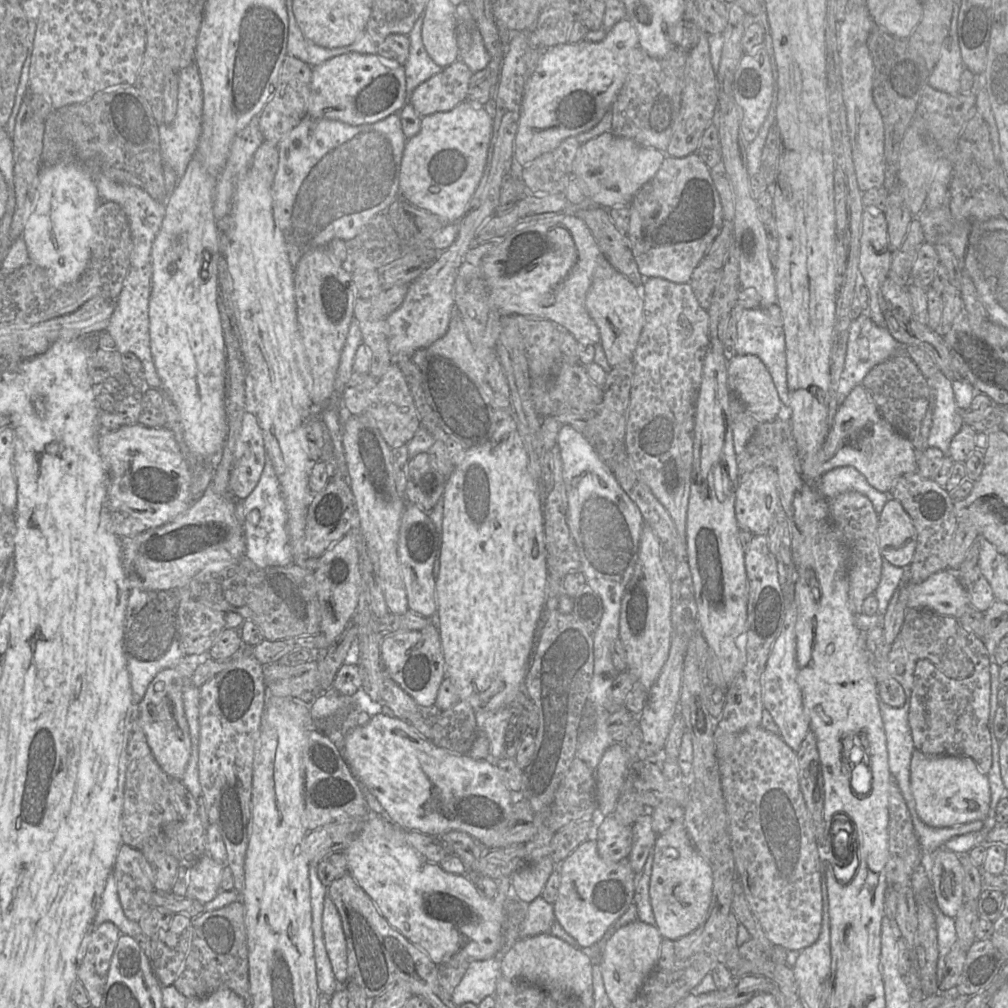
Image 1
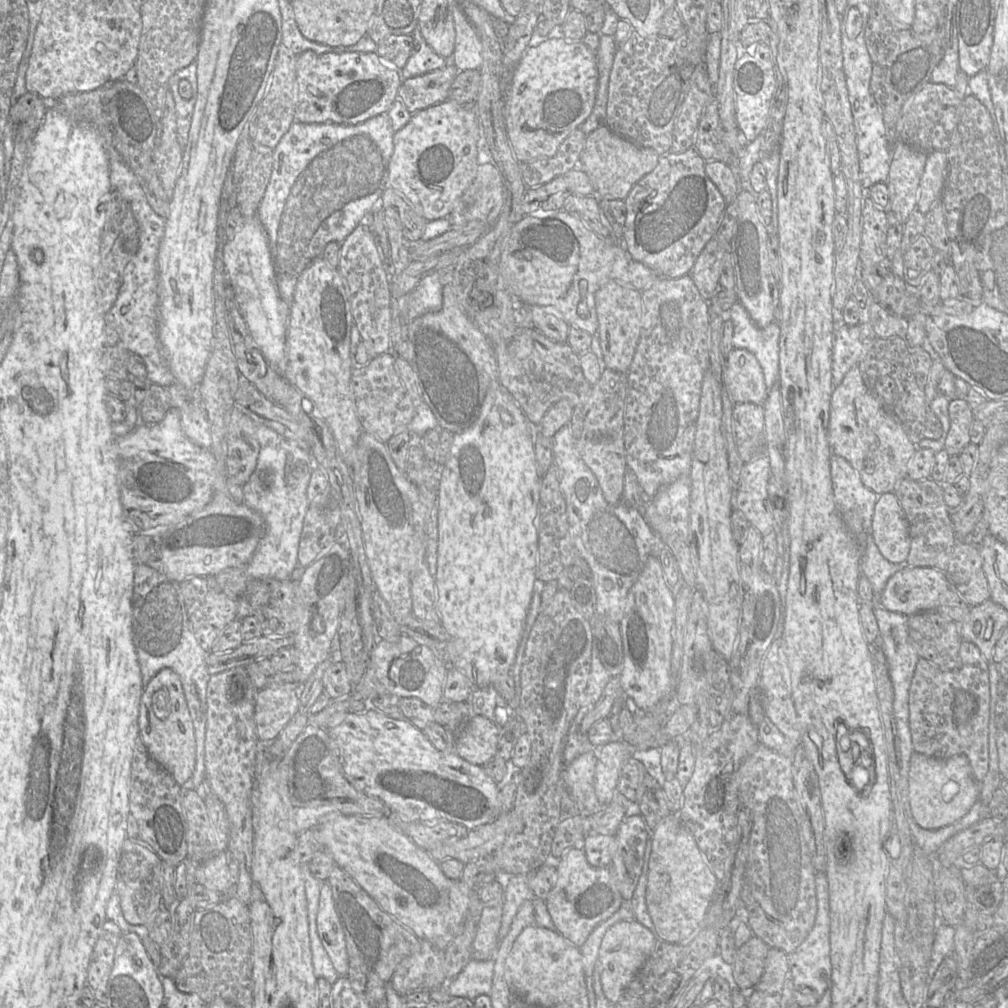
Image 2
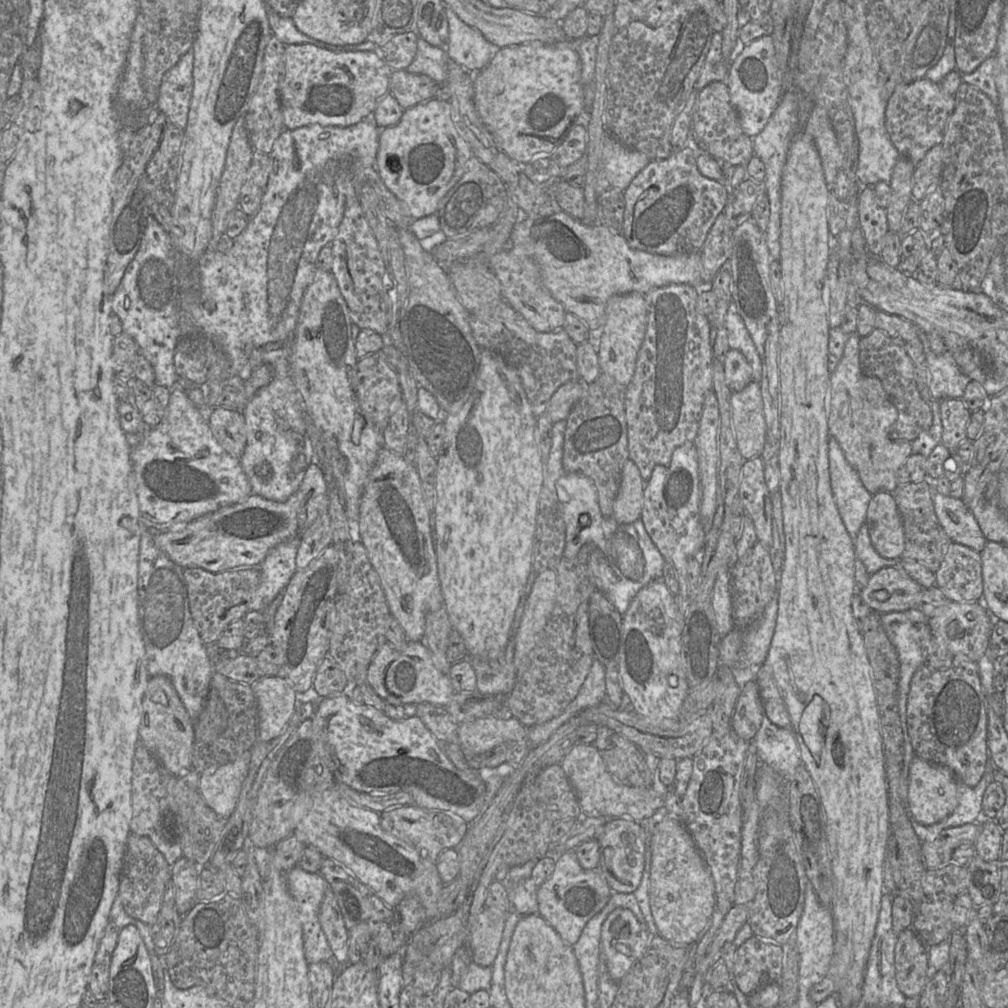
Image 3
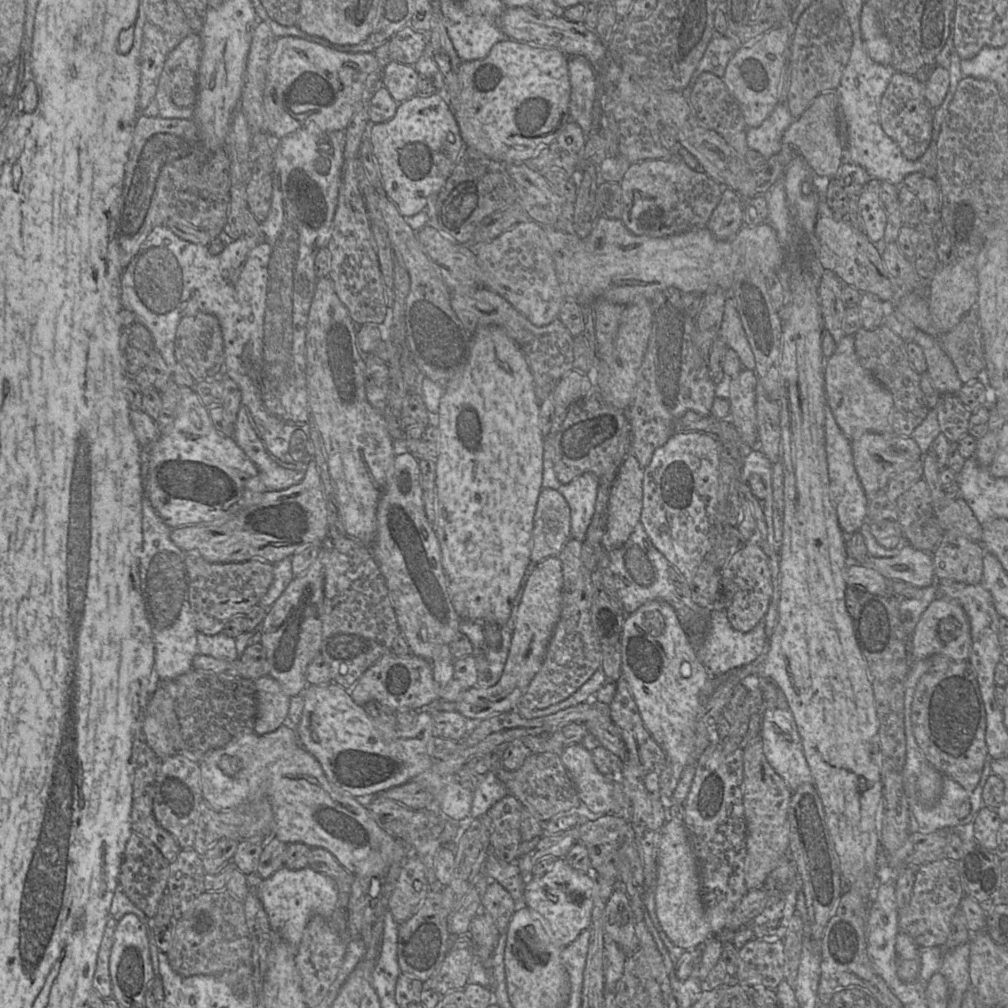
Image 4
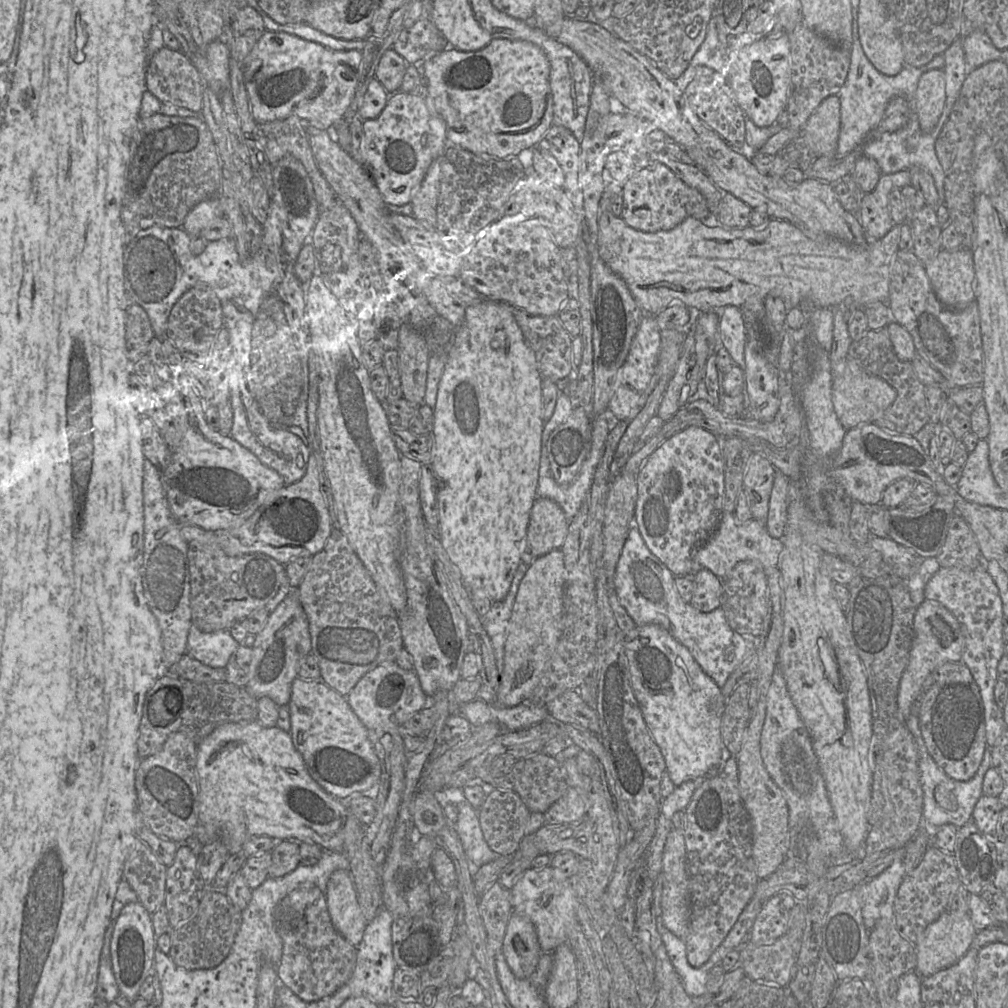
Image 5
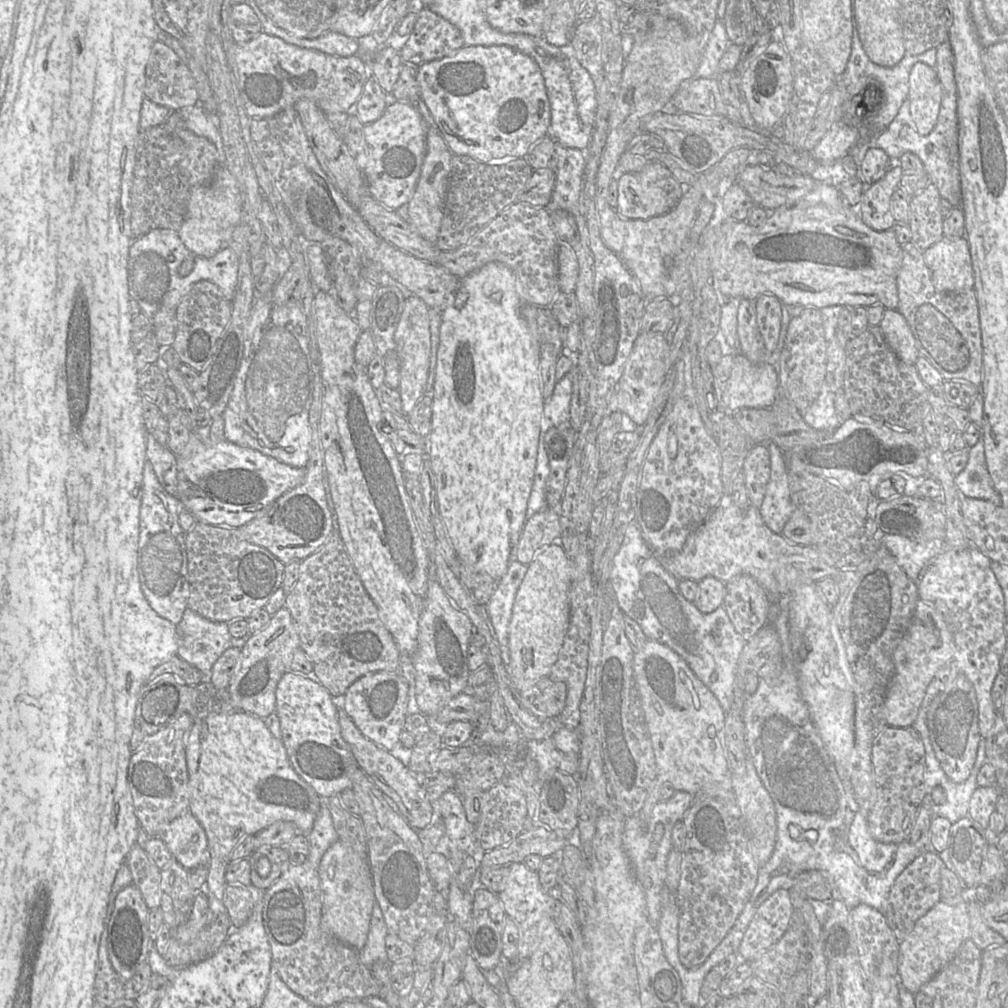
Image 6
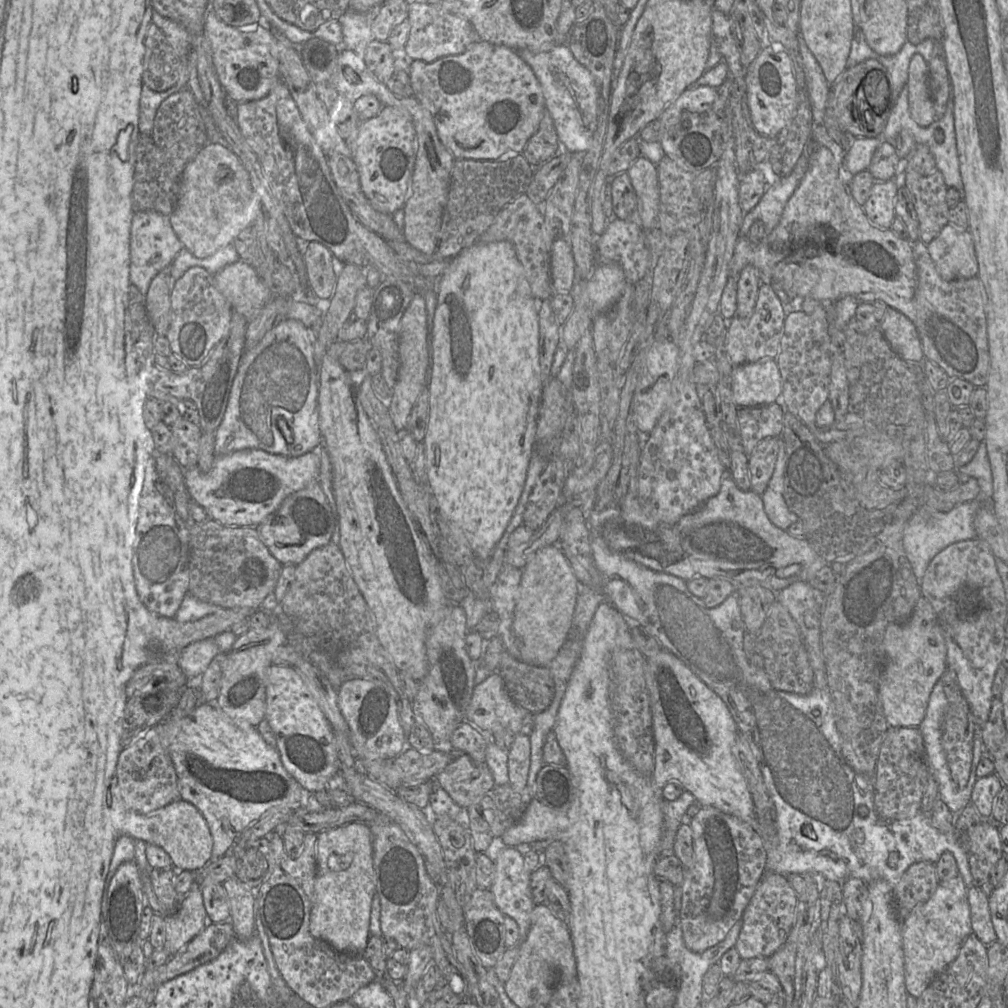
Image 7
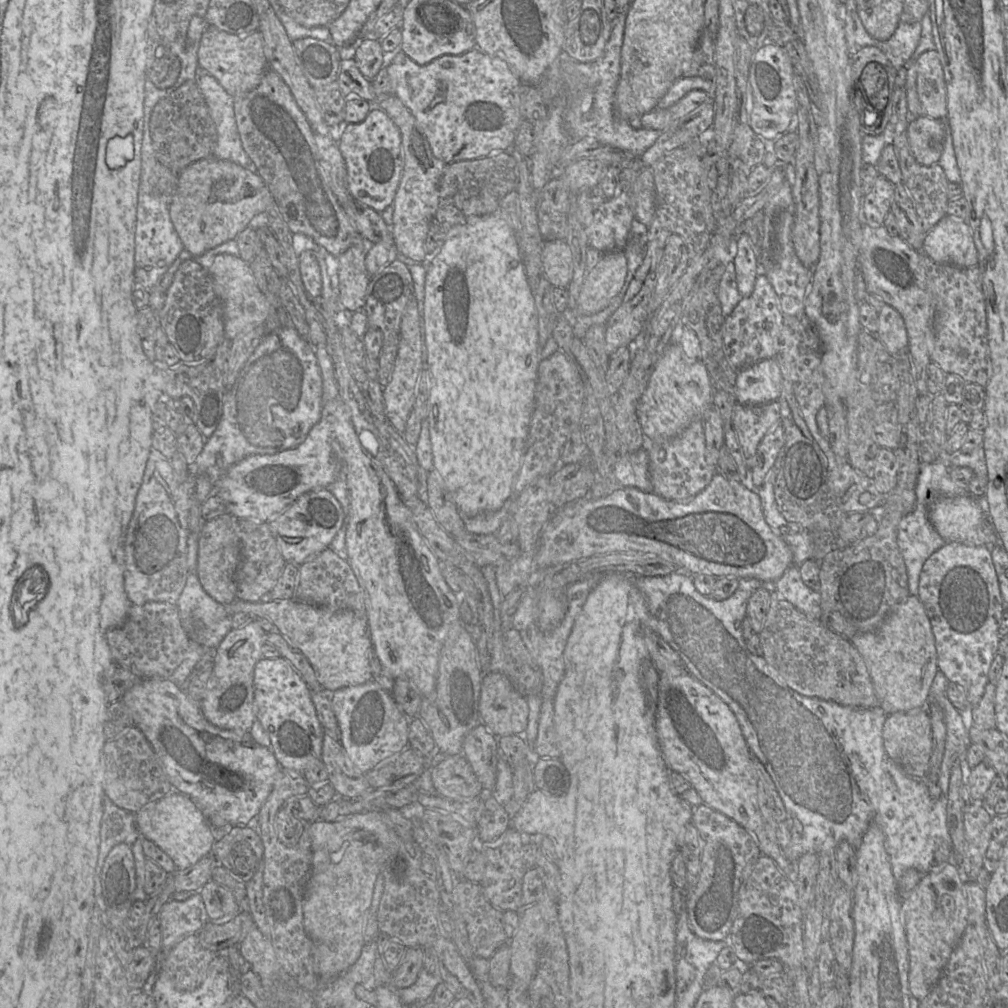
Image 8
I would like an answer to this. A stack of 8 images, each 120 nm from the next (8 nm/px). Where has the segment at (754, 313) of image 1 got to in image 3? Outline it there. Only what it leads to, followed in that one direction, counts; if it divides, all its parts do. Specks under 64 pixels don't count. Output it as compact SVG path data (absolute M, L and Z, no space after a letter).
M730 301L724 320L724 327L728 334L730 349L740 351L748 361L752 369L752 380L760 382L762 363L751 336L738 313L734 301Z

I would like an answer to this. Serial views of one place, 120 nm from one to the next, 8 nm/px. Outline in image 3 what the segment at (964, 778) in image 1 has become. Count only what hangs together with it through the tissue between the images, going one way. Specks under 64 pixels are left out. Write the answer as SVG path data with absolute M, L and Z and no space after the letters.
M915 756L910 766L909 805L913 817L925 825L947 818L957 807L957 787L961 783L947 767L931 763Z

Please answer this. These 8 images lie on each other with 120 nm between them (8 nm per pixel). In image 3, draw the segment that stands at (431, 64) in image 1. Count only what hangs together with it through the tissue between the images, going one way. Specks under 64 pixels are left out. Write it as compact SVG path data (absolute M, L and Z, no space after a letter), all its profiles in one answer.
M418 37L415 58L406 70L412 74L426 75L436 83L442 83L447 78L448 60L445 48L432 46Z

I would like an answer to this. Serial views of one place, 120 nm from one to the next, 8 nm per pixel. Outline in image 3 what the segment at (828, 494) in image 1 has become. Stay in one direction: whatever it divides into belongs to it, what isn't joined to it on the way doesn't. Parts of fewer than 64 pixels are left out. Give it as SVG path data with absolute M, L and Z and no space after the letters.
M833 436L829 437L828 458L834 501L847 532L854 540L866 522L872 494L864 487L857 471L848 462Z

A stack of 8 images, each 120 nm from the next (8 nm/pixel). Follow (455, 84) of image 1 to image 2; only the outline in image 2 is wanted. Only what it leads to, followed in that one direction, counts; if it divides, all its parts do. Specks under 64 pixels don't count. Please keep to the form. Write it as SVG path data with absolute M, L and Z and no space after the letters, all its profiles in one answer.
M449 63L443 68L402 81L398 98L411 113L444 102L449 97L449 89L459 70Z

